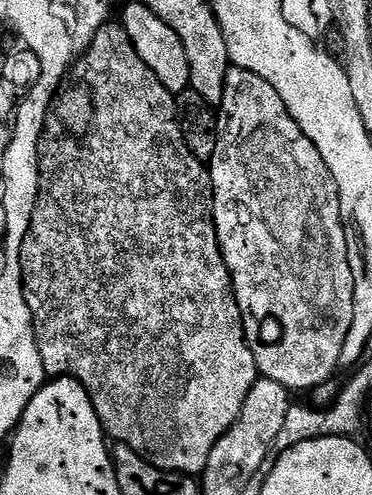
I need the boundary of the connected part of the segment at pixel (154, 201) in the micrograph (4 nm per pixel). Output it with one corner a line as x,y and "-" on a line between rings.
106,23
97,32
88,49
72,66
64,89
61,99
56,100
46,118
38,145
41,174
37,184
37,202
29,230
21,244
21,286
33,316
33,330
43,367
50,378
74,377
87,390
101,426
114,442
131,446
147,463
168,473
200,475
207,467
211,447
215,447
235,419
239,419
247,391
251,391
259,376
253,346
250,338
245,338
247,321
236,302
232,277
217,242
210,170
206,162
191,155
183,139
181,125
177,122
176,96
169,93
167,87
159,83
155,71
139,59
139,51
135,51
124,25

